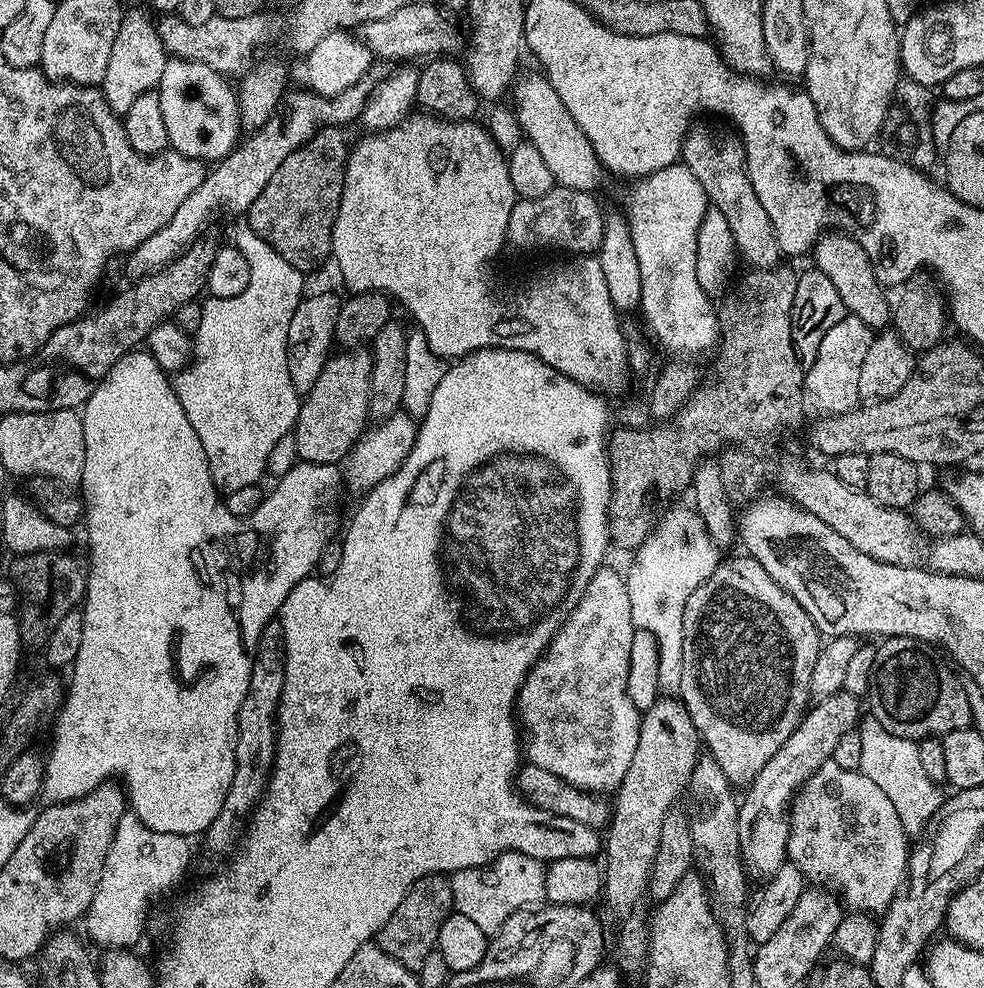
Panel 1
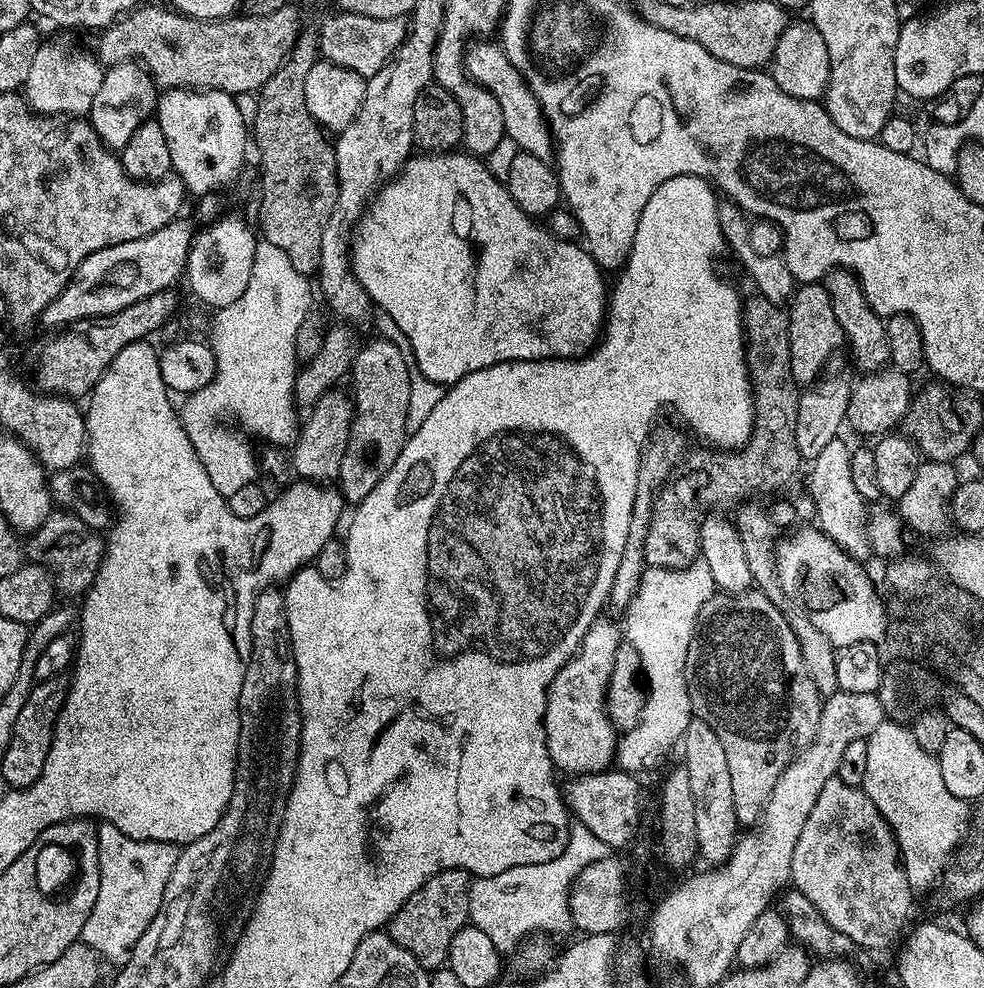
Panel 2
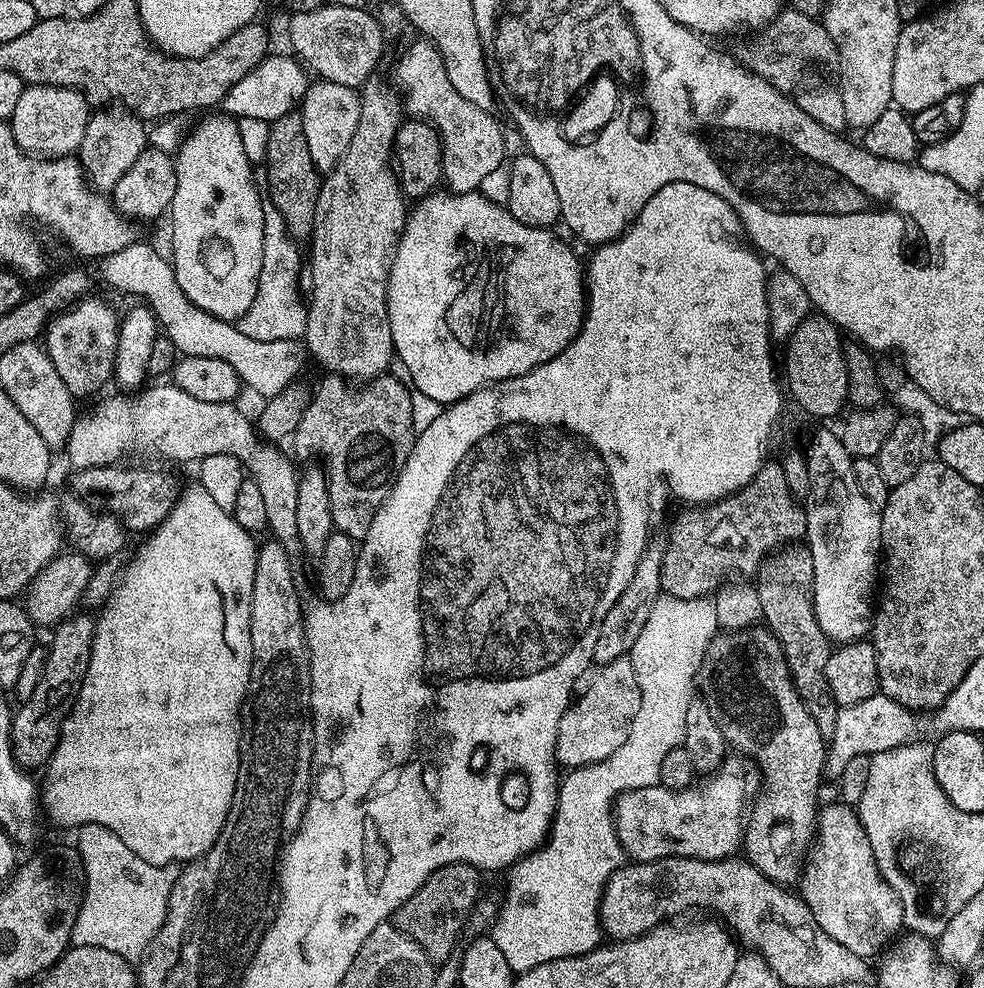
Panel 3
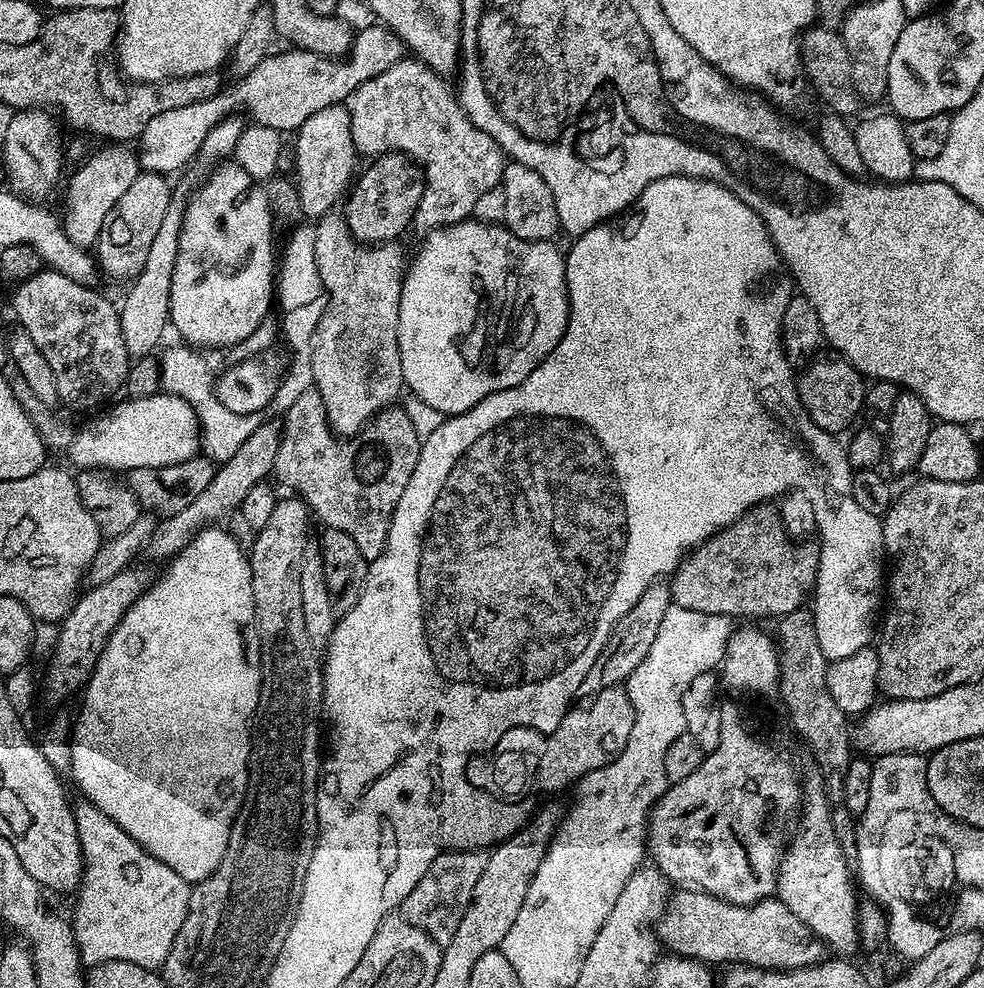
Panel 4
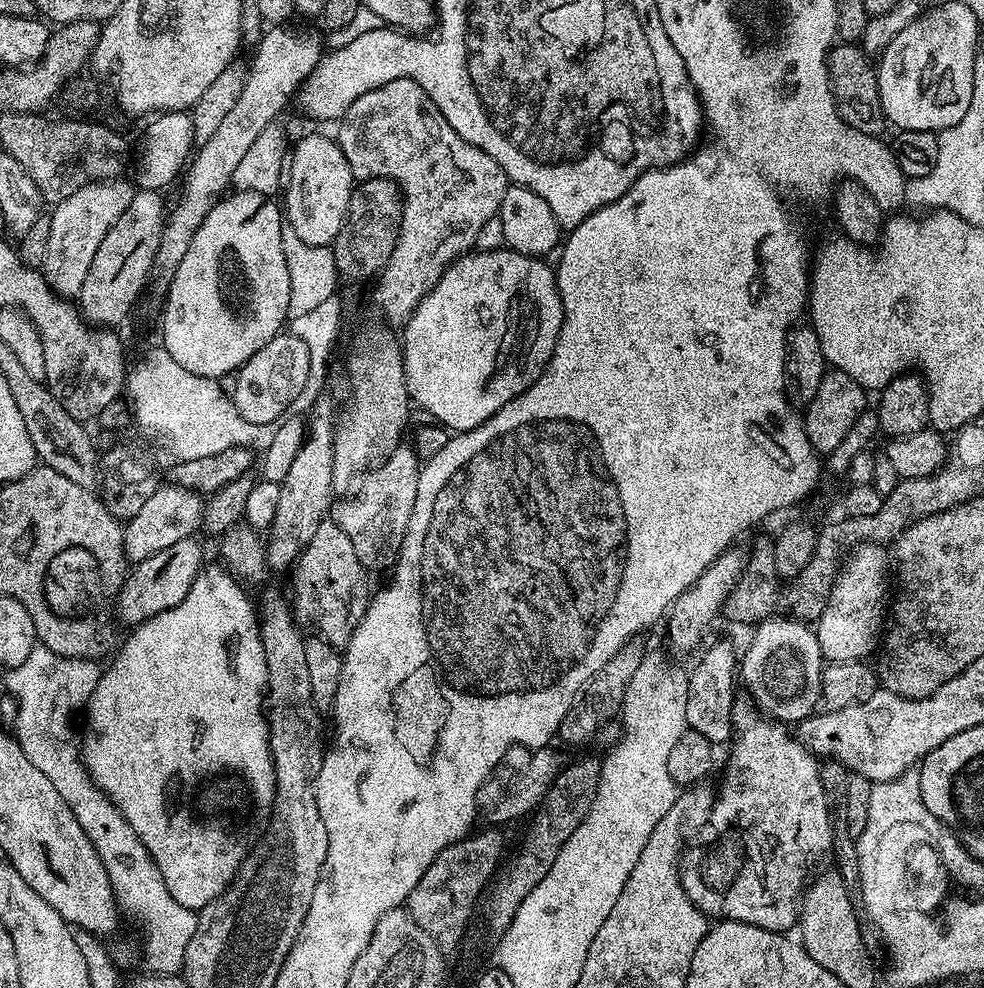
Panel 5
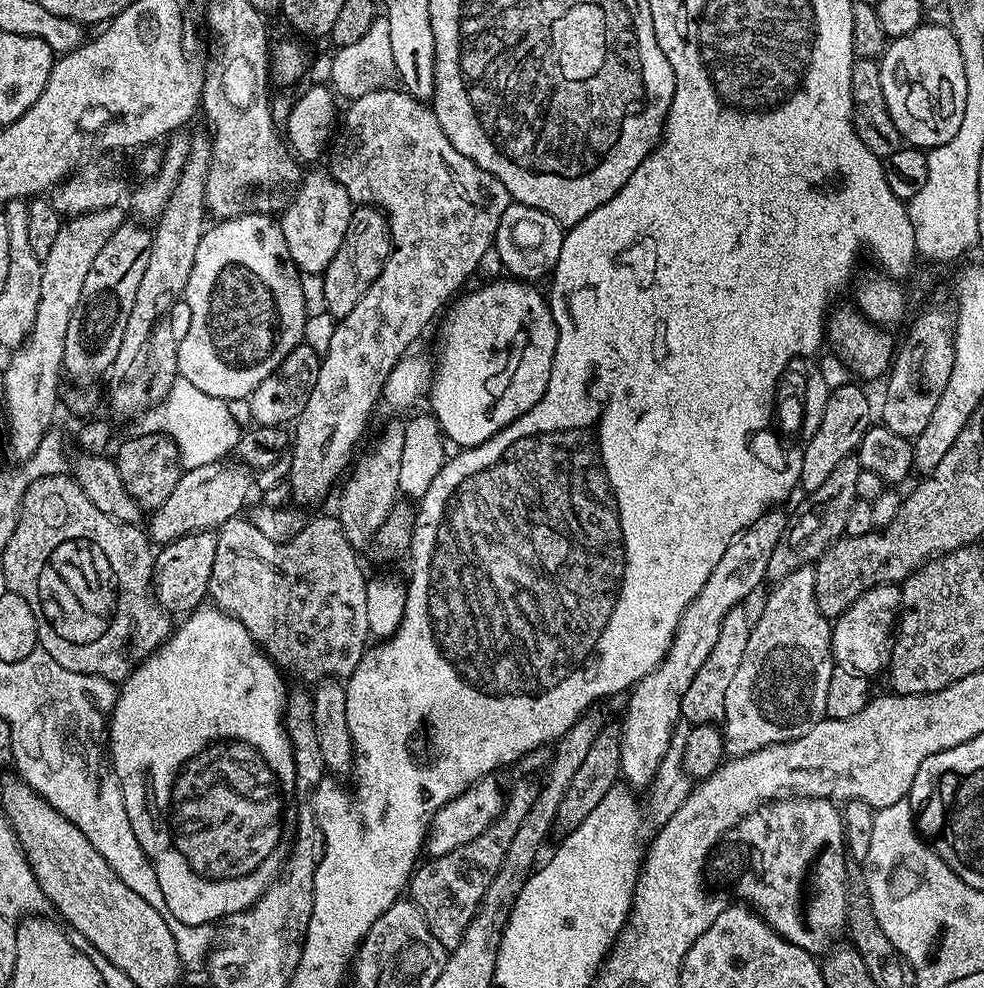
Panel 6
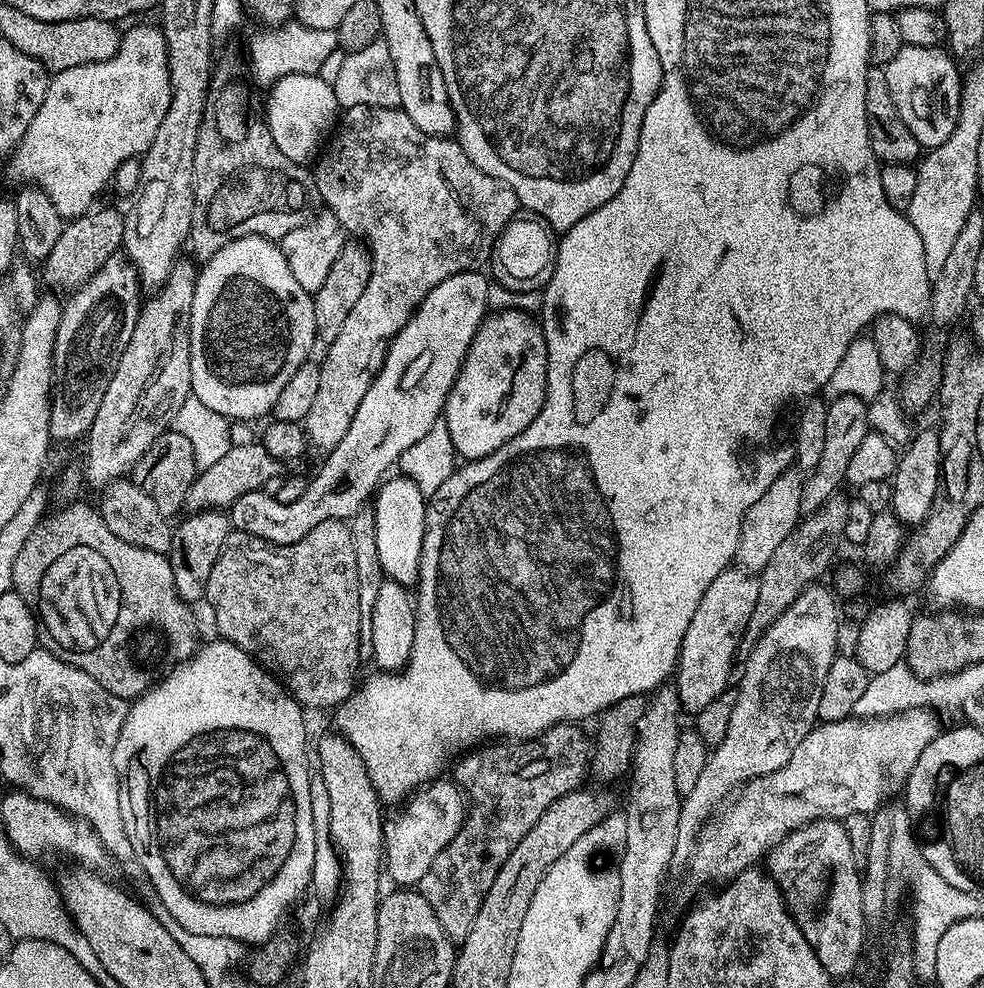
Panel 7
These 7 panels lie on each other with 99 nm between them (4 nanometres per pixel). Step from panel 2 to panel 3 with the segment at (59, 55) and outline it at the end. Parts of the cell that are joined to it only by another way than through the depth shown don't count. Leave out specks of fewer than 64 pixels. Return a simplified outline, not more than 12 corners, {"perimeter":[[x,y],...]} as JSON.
{"perimeter":[[22,90],[10,117],[27,155],[72,156],[86,134],[83,92]]}

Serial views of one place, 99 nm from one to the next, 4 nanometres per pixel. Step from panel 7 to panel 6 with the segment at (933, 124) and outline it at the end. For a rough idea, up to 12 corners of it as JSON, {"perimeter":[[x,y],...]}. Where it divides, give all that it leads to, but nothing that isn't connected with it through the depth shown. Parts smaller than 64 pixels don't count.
{"perimeter":[[947,23],[895,37],[878,63],[901,141],[931,150],[966,110]]}

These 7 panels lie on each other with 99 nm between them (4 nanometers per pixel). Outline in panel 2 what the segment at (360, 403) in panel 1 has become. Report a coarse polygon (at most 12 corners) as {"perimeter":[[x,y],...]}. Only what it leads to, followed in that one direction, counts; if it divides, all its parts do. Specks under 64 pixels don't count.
{"perimeter":[[331,390],[303,417],[290,468],[304,482],[339,477],[353,401]]}

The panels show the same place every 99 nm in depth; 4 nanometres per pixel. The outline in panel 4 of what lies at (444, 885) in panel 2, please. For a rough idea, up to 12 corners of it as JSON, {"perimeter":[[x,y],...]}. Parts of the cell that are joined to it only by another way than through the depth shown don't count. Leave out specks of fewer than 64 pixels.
{"perimeter":[[441,852],[399,915],[448,944],[488,852]]}

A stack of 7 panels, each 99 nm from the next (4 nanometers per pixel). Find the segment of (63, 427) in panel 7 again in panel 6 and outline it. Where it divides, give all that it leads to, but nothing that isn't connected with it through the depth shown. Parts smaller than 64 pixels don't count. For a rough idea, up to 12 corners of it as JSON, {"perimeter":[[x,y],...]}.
{"perimeter":[[152,232],[98,250],[66,326],[63,371],[92,386],[118,358]]}

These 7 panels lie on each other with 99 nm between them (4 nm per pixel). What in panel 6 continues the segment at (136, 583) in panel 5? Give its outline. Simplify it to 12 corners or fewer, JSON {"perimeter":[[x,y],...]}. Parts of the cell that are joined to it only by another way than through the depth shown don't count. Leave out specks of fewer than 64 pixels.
{"perimeter":[[191,532],[154,556],[154,595],[169,614],[205,603],[216,532]]}

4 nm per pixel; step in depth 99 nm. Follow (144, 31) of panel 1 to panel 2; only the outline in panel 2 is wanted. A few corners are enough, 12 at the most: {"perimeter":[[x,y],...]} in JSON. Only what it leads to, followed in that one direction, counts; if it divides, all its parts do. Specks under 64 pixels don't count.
{"perimeter":[[136,62],[105,71],[90,123],[113,150],[156,111],[158,85]]}

